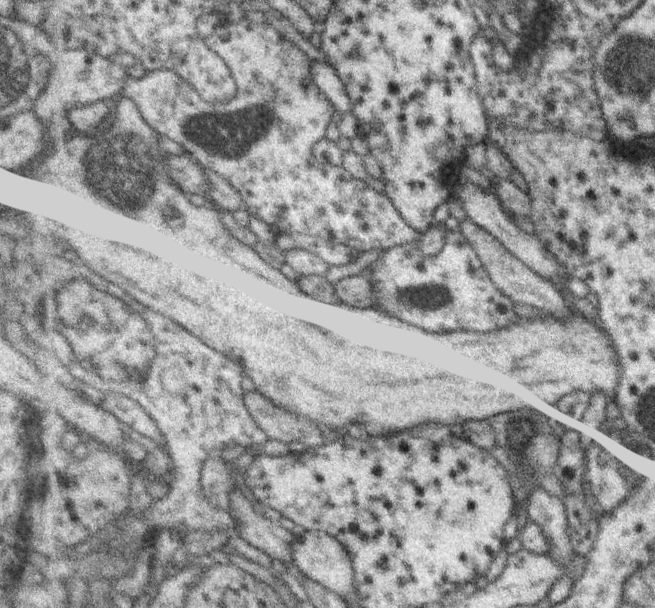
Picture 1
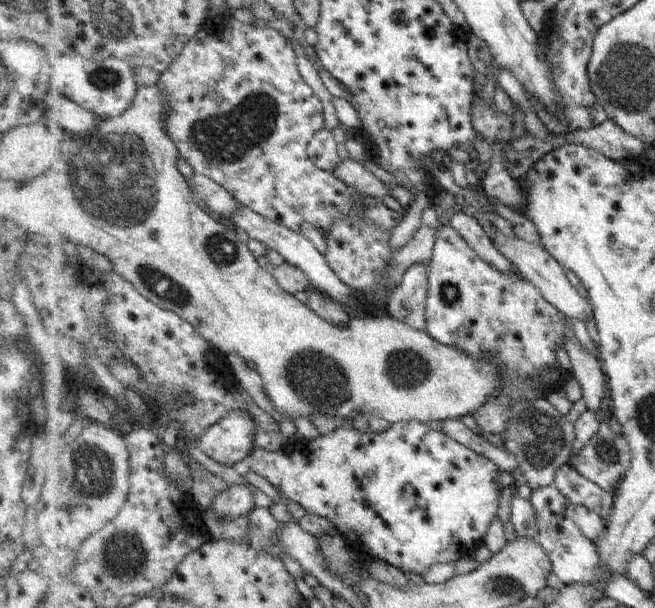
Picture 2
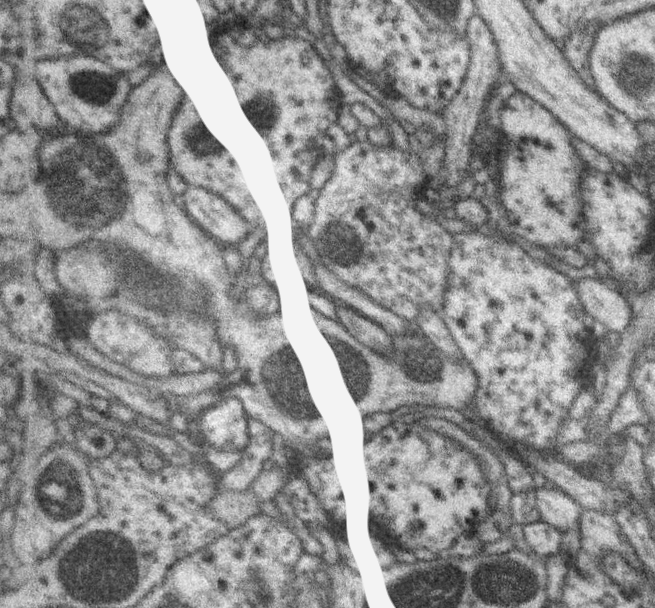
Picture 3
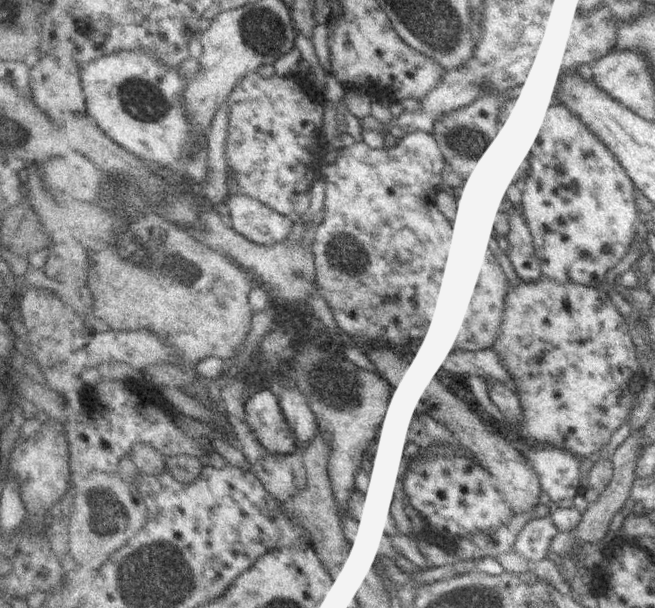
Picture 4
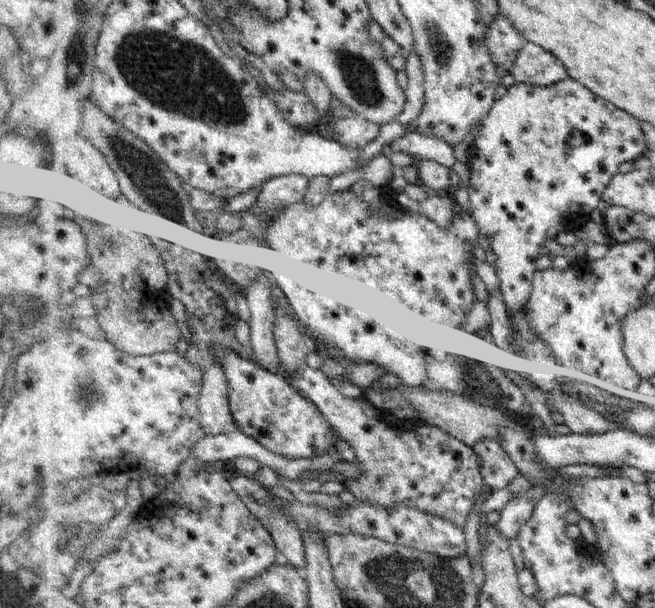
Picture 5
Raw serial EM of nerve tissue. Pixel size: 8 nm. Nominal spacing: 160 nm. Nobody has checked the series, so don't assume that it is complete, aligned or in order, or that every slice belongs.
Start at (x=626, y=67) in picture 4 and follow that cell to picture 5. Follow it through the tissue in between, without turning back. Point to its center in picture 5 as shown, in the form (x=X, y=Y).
(x=536, y=66)

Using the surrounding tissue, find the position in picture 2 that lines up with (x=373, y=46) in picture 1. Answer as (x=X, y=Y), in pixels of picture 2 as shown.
(x=365, y=62)

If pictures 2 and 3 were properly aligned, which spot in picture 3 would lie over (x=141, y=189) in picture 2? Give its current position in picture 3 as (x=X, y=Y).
(x=119, y=197)

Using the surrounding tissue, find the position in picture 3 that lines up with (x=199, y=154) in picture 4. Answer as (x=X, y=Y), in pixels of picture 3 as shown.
(x=162, y=147)

